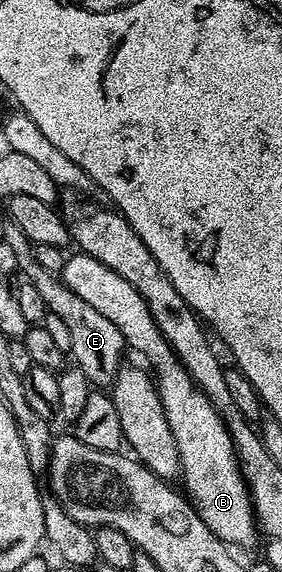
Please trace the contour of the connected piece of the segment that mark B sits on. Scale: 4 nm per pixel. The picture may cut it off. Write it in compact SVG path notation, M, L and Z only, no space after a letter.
M80 251L74 254L74 257L72 254L66 260L59 276L68 289L79 295L79 299L91 303L91 307L95 307L103 319L111 319L111 323L119 327L130 350L142 353L149 360L148 368L157 383L159 399L163 403L171 435L175 435L175 447L179 451L181 464L179 477L180 480L185 480L184 492L192 501L199 519L203 519L210 531L230 547L251 544L259 537L259 526L253 515L249 487L241 473L241 463L237 460L237 448L233 445L225 420L191 379L181 360L173 354L173 349L159 331L143 295L139 295L139 291L135 291L135 287L131 287L123 275L115 275L115 271L111 271L111 267L99 259Z

